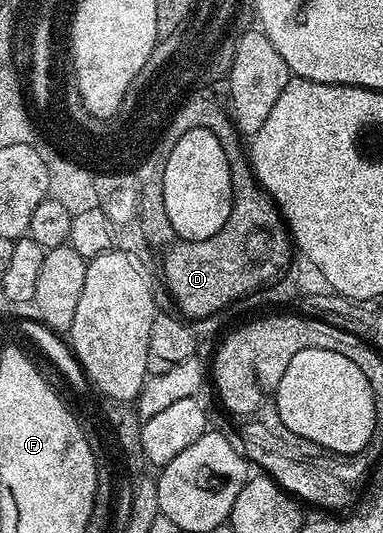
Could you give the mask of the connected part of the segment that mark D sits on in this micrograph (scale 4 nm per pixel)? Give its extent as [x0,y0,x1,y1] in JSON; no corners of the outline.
[162,152,294,320]

